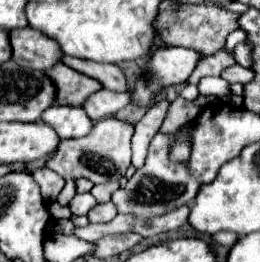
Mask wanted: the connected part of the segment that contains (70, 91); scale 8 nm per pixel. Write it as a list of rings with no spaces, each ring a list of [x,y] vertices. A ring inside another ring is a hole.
[[[56,64],[46,74],[52,78],[52,82],[58,88],[58,92],[56,92],[58,104],[82,106],[90,94],[94,94],[96,90],[102,90],[100,82],[96,82],[94,78],[88,78],[64,64]]]

